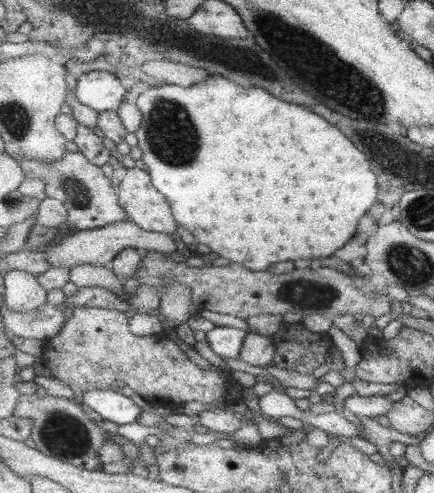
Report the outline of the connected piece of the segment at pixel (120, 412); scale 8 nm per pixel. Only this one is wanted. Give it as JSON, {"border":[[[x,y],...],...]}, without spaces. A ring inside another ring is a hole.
{"border":[[[90,390],[84,396],[84,403],[97,412],[103,419],[118,424],[138,422],[142,413],[139,405],[131,398],[113,390]]]}

